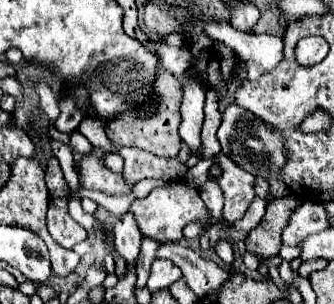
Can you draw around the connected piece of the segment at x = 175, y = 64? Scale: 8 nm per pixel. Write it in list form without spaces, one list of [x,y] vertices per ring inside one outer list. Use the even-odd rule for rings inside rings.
[[[158,43],[158,57],[164,65],[166,71],[170,71],[172,75],[176,75],[178,79],[184,77],[184,73],[190,69],[190,49],[178,49],[178,47],[170,47],[166,43]]]

